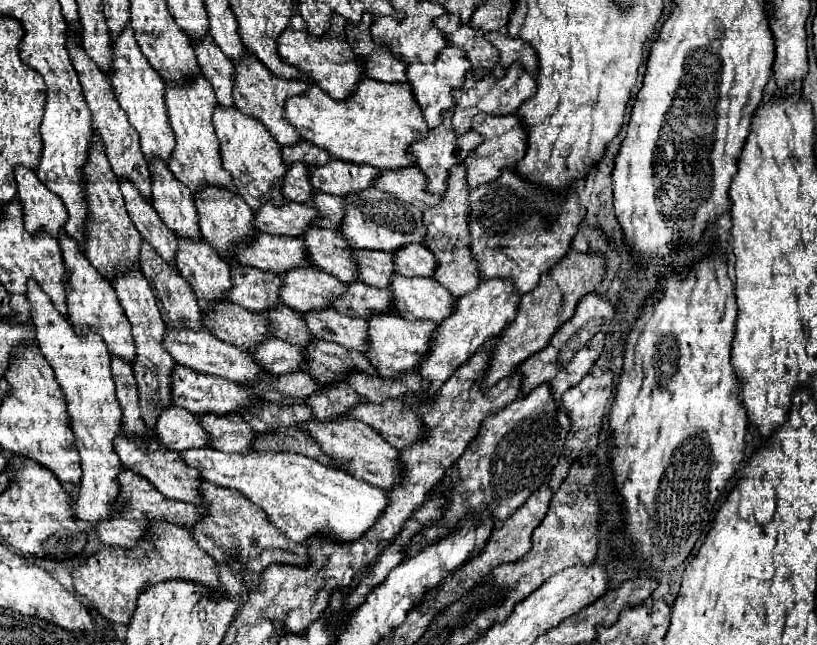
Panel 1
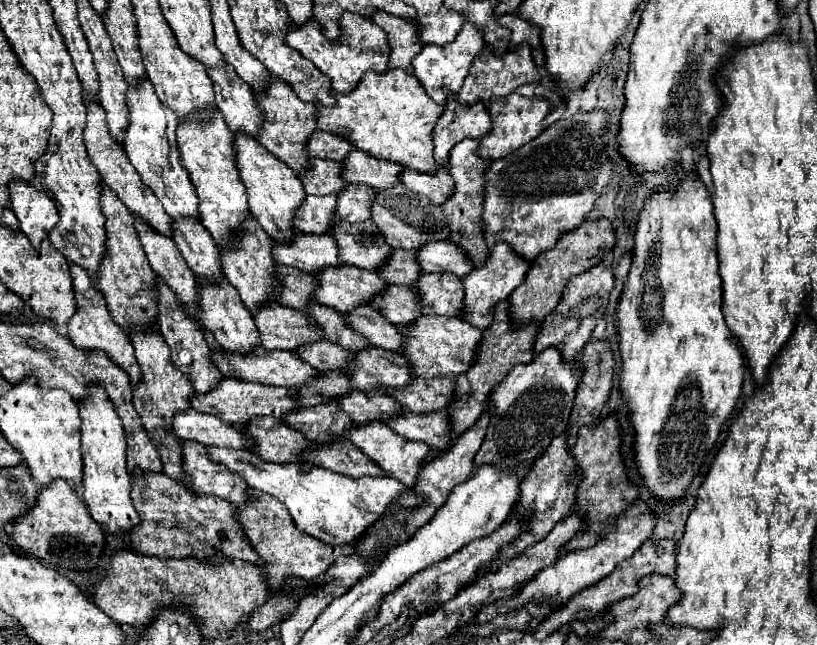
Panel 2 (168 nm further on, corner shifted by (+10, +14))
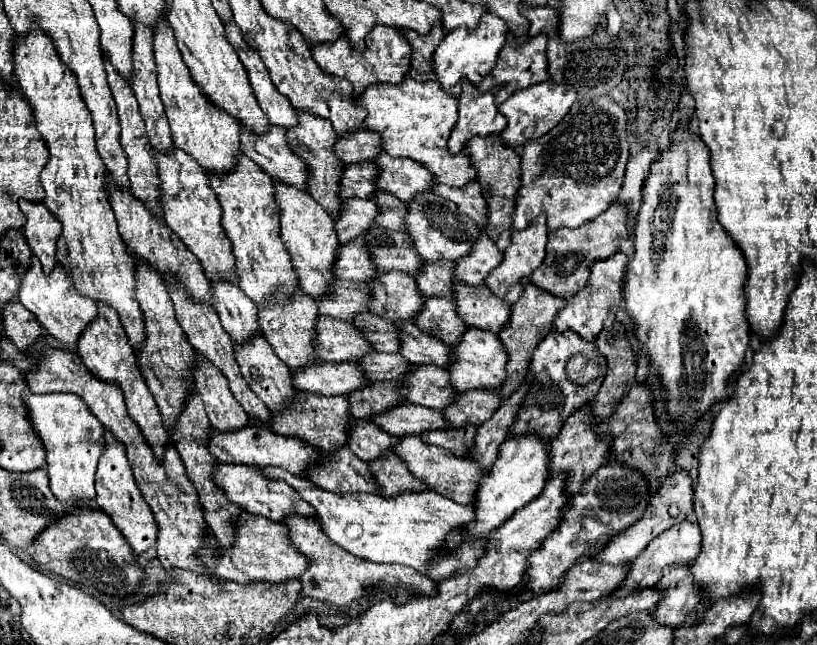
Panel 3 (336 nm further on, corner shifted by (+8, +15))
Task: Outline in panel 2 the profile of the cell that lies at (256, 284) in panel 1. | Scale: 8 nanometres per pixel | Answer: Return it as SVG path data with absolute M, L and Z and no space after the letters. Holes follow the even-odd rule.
M284 264L276 266L276 278L284 282L284 290L280 290L280 298L276 298L276 302L294 310L306 310L310 294L316 288L316 278L308 272Z

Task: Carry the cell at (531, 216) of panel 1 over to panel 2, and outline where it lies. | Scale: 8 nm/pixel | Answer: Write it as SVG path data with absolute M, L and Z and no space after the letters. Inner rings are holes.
M600 110L562 118L526 146L520 146L506 158L500 158L486 168L482 226L488 250L492 250L498 242L506 242L520 258L532 262L538 254L552 250L564 232L574 230L584 222L586 214L594 206L594 200L600 196L612 176L612 162L602 152L602 132L606 124L608 118Z

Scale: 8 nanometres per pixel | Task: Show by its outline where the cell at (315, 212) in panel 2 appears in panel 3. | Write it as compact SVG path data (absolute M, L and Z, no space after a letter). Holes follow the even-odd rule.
M346 199L342 201L340 217L336 221L336 233L342 243L356 239L358 235L364 235L366 229L374 225L374 219L378 215L378 207L374 201L364 199Z

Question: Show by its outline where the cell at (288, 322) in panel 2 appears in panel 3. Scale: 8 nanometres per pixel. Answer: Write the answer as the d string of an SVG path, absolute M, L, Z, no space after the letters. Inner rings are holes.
M320 317L318 331L316 331L316 353L322 361L360 361L366 353L372 353L374 347L360 329L352 323L334 319L334 317Z

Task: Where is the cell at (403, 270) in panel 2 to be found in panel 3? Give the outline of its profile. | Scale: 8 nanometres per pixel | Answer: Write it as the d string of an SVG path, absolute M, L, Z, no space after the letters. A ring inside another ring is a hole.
M426 261L422 273L416 277L418 289L426 297L454 299L454 263L452 261Z

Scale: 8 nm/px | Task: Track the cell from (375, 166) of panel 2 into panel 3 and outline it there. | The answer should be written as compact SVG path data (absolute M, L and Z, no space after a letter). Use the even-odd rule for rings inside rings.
M380 153L376 165L380 167L378 187L402 201L410 201L410 197L430 191L438 183L424 165L418 165L410 159L398 159L388 153Z

